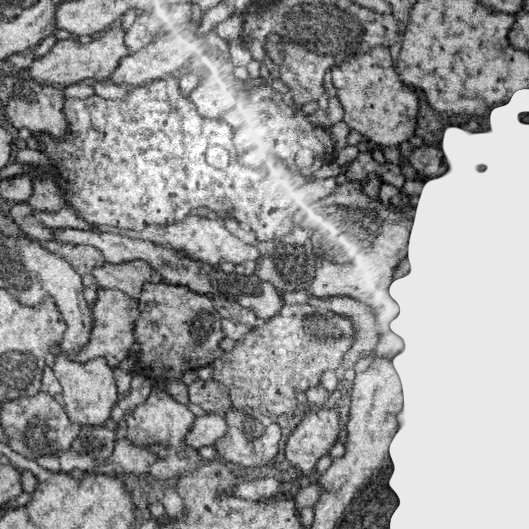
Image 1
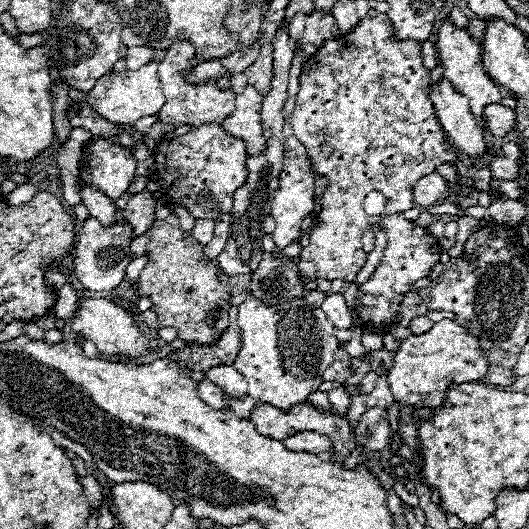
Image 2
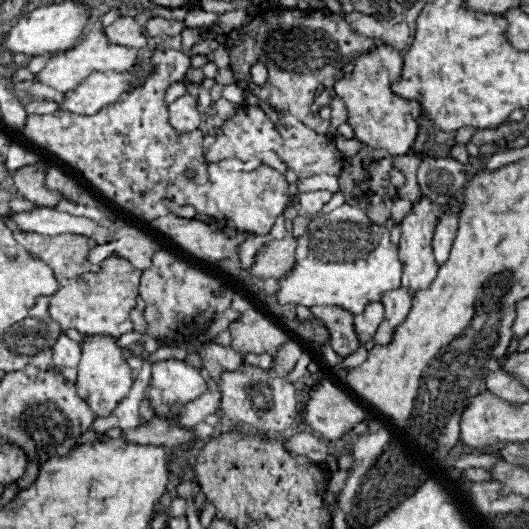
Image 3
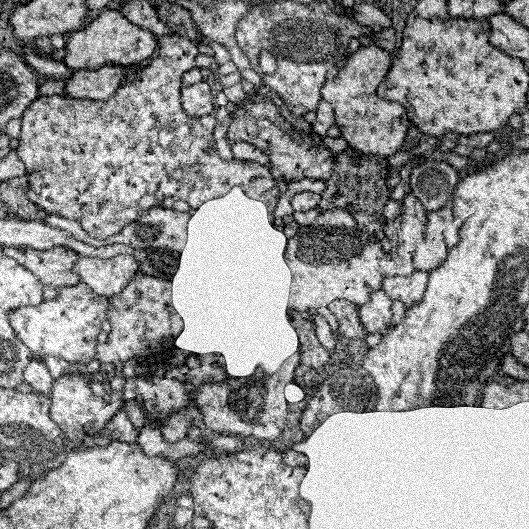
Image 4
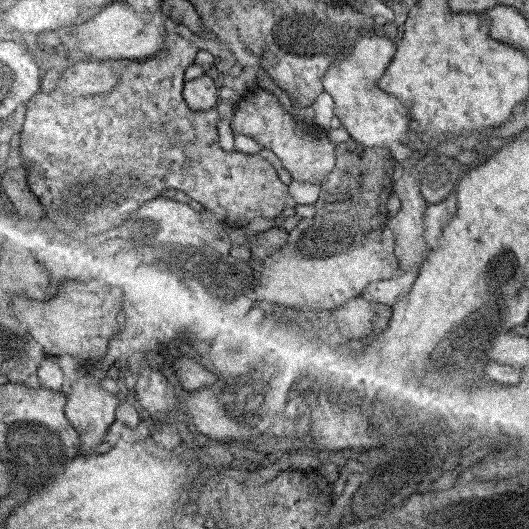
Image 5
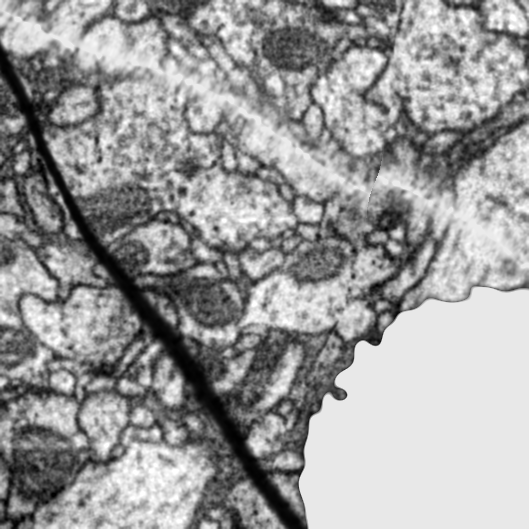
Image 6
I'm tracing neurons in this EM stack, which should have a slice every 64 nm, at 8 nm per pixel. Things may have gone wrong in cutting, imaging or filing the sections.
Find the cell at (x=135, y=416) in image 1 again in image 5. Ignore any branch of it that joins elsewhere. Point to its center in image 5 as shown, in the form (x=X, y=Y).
(x=154, y=391)

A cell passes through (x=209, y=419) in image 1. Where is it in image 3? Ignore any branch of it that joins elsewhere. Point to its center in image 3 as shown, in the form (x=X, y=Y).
(x=192, y=414)

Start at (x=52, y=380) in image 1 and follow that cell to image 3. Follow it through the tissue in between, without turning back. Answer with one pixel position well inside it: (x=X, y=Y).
(x=67, y=354)

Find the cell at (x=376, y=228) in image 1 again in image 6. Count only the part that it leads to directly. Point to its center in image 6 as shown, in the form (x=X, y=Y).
(x=321, y=285)

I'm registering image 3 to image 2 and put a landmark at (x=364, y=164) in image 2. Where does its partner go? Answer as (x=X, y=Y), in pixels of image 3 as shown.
(x=149, y=181)

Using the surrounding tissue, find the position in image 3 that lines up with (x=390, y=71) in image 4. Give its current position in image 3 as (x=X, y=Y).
(x=401, y=66)

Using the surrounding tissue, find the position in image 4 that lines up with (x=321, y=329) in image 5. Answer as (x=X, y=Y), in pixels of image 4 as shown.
(x=335, y=325)

